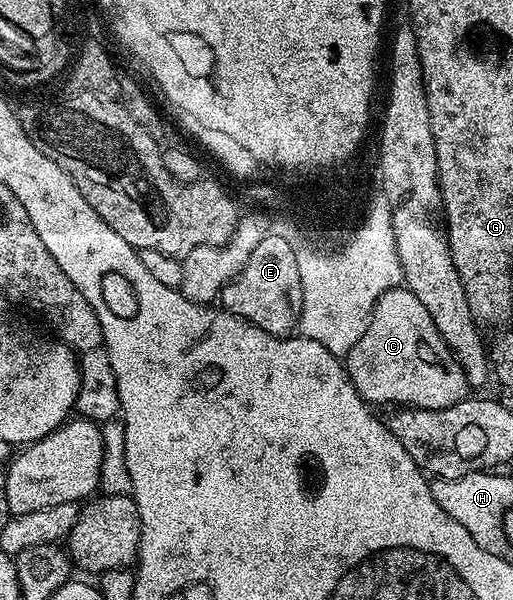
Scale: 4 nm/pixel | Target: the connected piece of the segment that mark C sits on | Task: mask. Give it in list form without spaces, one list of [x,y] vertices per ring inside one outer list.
[[[406,288],[383,292],[373,306],[367,324],[367,332],[344,355],[343,365],[349,372],[349,378],[366,402],[388,408],[412,408],[415,410],[442,410],[459,404],[470,393],[471,387],[451,348],[435,328],[435,323],[418,297]]]

